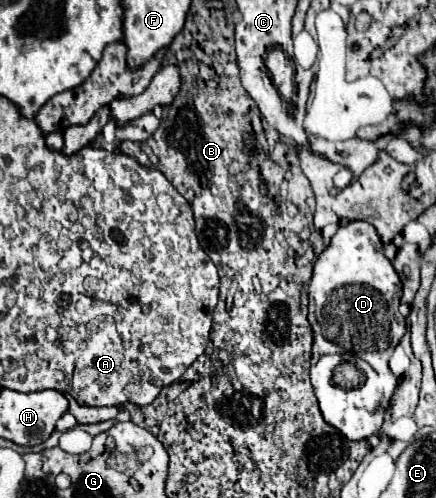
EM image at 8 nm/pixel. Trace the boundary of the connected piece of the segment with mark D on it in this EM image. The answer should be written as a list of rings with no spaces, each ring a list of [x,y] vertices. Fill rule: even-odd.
[[[348,222],[338,228],[330,246],[318,256],[314,264],[314,274],[310,280],[310,304],[308,304],[308,320],[314,330],[314,346],[312,346],[312,366],[310,366],[311,384],[318,398],[320,412],[324,420],[342,432],[348,440],[366,440],[372,434],[378,434],[384,424],[384,412],[392,398],[392,392],[398,384],[396,376],[388,368],[388,360],[398,346],[400,338],[406,332],[404,316],[398,312],[402,282],[396,274],[392,262],[384,256],[384,246],[376,228],[368,222]],[[340,362],[358,362],[358,367],[366,375],[366,382],[358,390],[350,390],[350,394],[338,394],[338,386],[332,384],[332,368]]]

